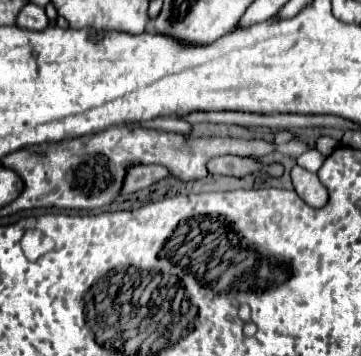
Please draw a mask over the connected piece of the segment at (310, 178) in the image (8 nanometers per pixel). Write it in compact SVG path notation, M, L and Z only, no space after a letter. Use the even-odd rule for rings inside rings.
M295 166L291 170L291 180L293 180L293 188L295 192L313 208L321 208L327 202L327 190L325 186L319 182L317 174L307 172L301 166Z

